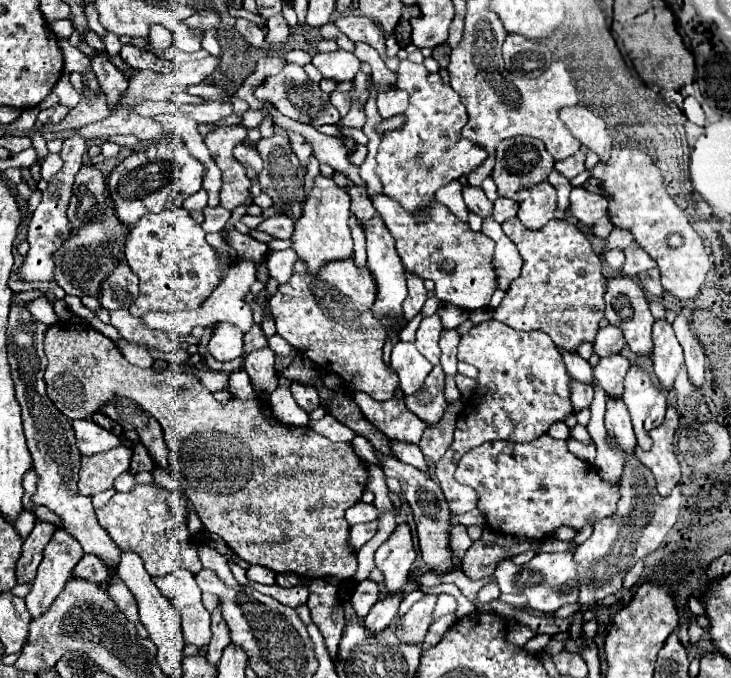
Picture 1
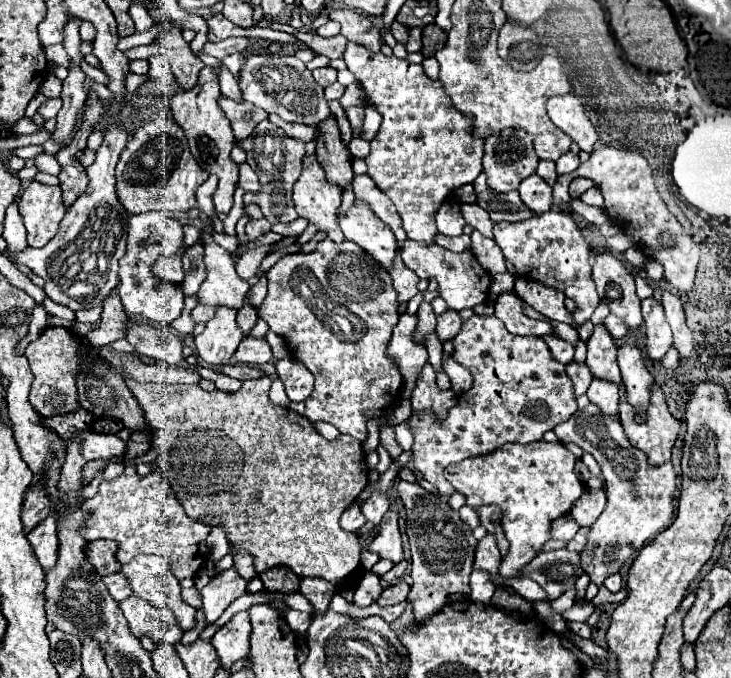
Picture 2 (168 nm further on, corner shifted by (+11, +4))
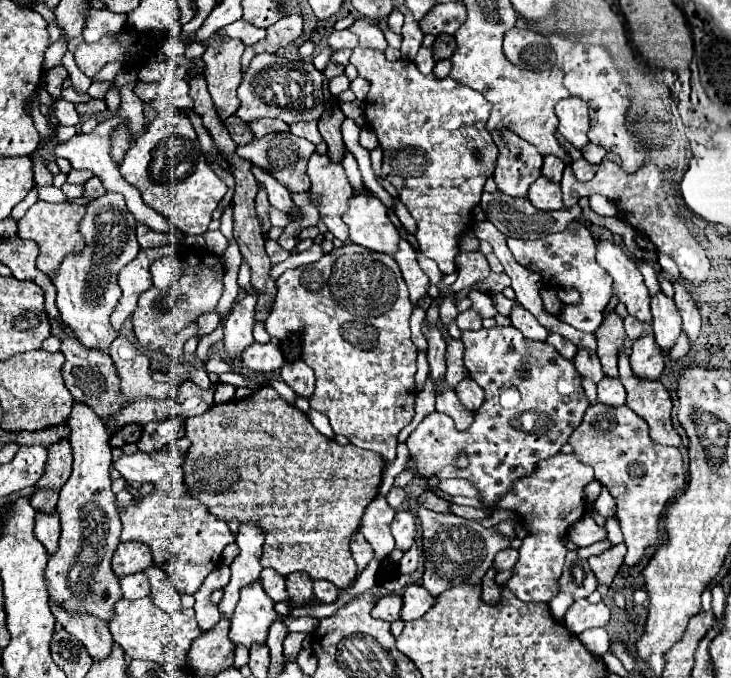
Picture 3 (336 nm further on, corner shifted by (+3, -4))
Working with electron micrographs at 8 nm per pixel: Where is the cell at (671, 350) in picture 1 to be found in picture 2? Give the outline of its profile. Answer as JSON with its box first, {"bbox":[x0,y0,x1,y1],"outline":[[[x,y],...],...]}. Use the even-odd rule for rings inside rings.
{"bbox":[643,300,671,360],"outline":[[[643,300],[643,318],[645,318],[645,336],[647,336],[647,354],[651,360],[661,360],[671,348],[671,328],[665,318],[665,310],[659,300]]]}

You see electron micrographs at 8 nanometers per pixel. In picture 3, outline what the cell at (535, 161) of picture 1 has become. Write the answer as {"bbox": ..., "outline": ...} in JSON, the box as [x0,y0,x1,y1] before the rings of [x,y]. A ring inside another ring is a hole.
{"bbox":[493,130,543,196],"outline":[[[495,130],[493,140],[499,148],[497,168],[493,172],[499,192],[507,196],[527,196],[529,186],[541,176],[543,156],[533,144],[509,130]]]}

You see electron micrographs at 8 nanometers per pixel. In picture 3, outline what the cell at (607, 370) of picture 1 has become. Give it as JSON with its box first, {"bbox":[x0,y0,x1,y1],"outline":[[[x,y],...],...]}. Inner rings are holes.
{"bbox":[597,312,625,378],"outline":[[[611,312],[605,322],[597,328],[597,356],[601,360],[603,372],[609,378],[619,378],[617,374],[617,358],[619,352],[623,350],[623,340],[625,340],[625,330],[623,330],[623,320]]]}

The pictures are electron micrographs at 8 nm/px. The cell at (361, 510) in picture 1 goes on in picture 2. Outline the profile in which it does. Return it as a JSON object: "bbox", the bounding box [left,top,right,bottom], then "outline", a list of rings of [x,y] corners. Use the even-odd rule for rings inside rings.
{"bbox":[341,504,367,534],"outline":[[[351,504],[351,506],[347,508],[347,512],[341,516],[341,528],[349,530],[349,532],[353,532],[353,534],[357,534],[365,524],[367,524],[367,520],[365,520],[365,516],[361,514],[361,508],[359,508],[357,504]]]}

